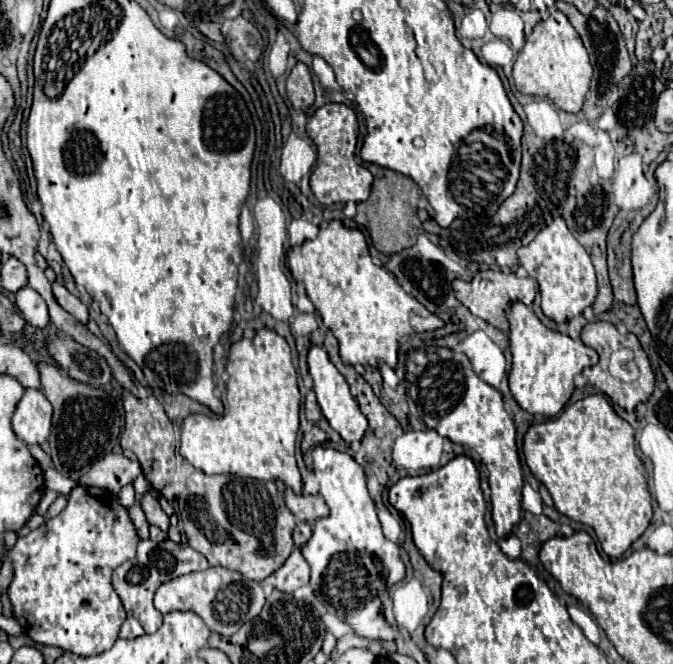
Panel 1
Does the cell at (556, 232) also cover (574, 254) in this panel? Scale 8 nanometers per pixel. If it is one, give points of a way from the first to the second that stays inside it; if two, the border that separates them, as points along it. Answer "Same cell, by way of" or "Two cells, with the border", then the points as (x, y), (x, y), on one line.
Same cell, by way of (563, 247)

